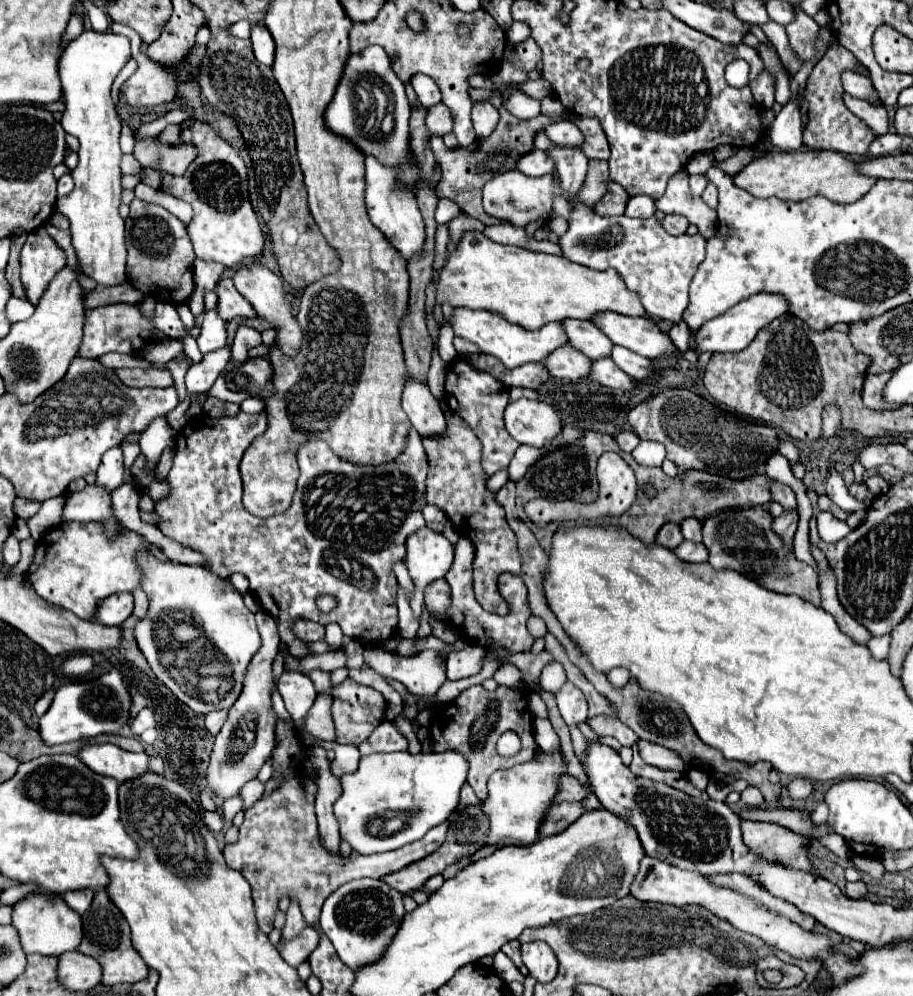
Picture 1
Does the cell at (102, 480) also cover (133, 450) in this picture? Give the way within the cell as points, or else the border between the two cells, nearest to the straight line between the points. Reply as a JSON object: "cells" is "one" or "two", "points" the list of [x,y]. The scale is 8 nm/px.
{"cells":"two","points":[[122,447],[122,451],[124,454],[124,465],[126,468],[124,483]]}

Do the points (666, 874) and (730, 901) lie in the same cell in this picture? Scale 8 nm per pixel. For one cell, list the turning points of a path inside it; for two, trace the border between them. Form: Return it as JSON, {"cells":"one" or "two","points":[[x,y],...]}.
{"cells":"one","points":[[673,886]]}

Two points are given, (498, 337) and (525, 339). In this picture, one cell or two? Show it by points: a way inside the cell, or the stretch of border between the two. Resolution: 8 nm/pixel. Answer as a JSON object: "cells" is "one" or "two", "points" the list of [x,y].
{"cells":"one","points":[[510,338]]}

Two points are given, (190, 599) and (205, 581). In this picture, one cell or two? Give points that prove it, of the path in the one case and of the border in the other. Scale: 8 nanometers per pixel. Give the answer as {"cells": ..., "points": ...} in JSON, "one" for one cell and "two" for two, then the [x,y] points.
{"cells":"one","points":[[199,590]]}

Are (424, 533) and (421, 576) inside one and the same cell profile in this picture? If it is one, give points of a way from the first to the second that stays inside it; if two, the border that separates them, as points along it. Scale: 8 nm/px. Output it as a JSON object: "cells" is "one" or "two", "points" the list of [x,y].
{"cells":"one","points":[[430,537]]}

